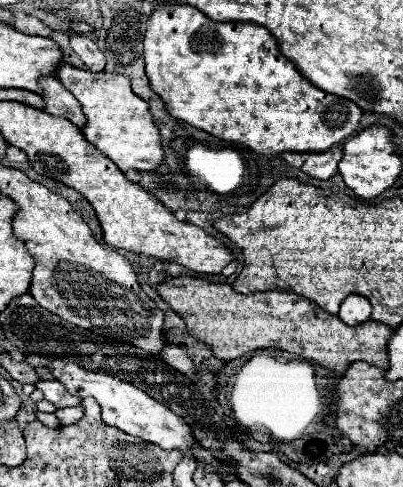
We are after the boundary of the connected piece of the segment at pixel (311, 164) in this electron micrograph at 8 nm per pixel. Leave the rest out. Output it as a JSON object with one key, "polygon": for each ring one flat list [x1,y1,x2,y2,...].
{"polygon":[[333,145,331,149,323,153,309,153,305,155,305,163,301,165,301,171,315,179,329,179,337,173,337,163,341,161,343,153,339,145]]}

